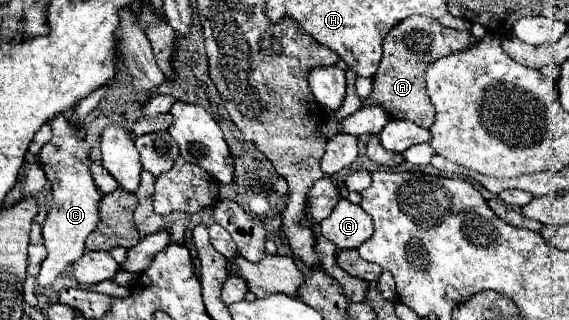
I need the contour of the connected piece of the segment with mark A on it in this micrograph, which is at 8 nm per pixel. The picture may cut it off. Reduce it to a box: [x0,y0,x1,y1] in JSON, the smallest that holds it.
[363,16,479,128]

